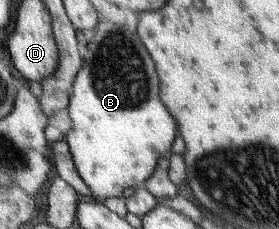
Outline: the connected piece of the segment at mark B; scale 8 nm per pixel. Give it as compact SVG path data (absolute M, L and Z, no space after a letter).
M110 20L101 21L96 27L95 39L89 43L89 51L85 57L85 68L76 77L72 87L71 101L68 107L72 119L66 142L83 178L97 201L105 201L109 197L123 197L125 189L145 187L152 176L158 161L165 155L171 155L171 145L175 141L175 121L161 105L159 97L159 75L155 71L155 63L145 49L139 35L131 29L119 27Z

